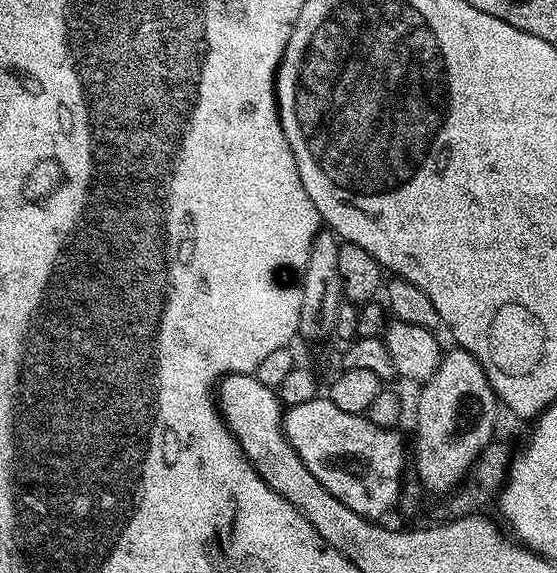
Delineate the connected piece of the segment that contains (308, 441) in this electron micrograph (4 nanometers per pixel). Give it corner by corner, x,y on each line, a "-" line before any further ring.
317,397
314,401
305,401
284,411
284,435
298,453
302,465
318,477
318,481
346,509
358,513
363,519
380,521
391,507
395,508
400,501
400,484
406,478
404,472
404,439
399,430
391,427
374,425
364,415
346,413
338,409
327,397

